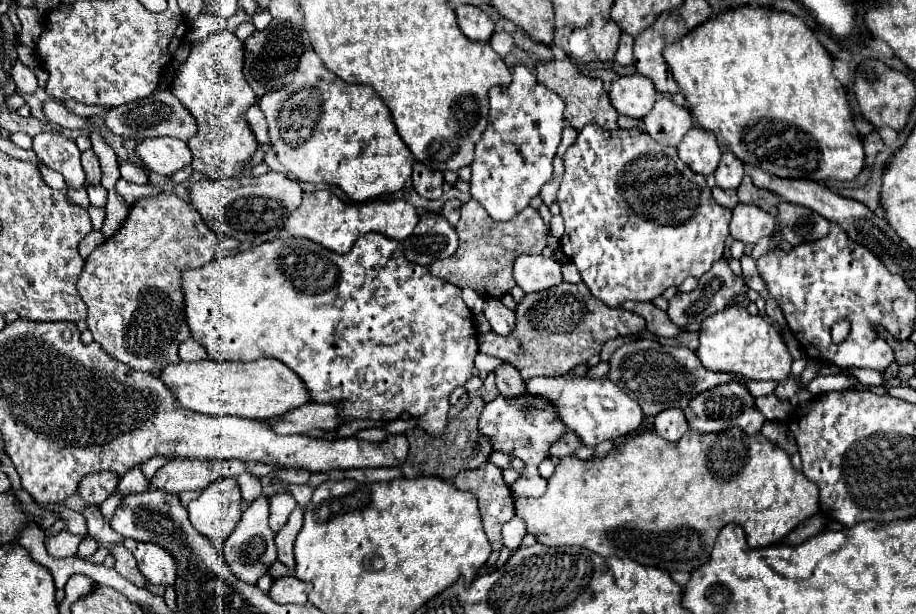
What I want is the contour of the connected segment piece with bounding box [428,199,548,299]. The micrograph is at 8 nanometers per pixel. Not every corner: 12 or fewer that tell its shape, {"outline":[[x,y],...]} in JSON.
{"outline":[[462,205],[456,253],[430,275],[482,297],[516,285],[516,257],[540,255],[548,225],[526,207],[494,221]]}

